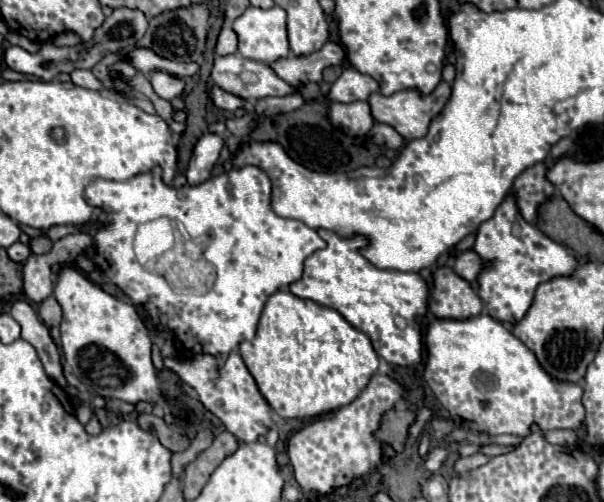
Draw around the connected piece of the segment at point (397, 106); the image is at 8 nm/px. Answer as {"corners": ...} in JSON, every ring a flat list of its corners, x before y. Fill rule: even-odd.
{"corners":[[442,81,428,97,420,97,414,89,412,91,400,91,400,93,394,93,390,97,384,97,380,93,372,93,368,97,368,105,370,105,374,121,394,127,406,141,412,141,412,139,424,137,428,133,430,121,442,111,442,107,448,99,450,99,450,85]]}

